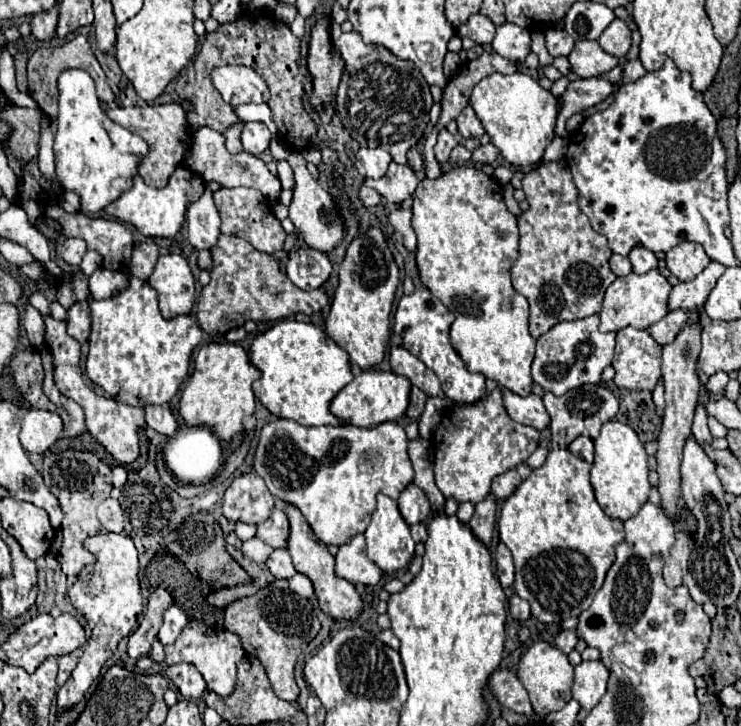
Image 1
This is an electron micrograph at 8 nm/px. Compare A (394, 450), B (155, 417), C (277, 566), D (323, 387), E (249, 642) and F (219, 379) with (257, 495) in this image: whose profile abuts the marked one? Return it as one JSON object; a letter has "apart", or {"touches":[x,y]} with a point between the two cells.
{"A":{"touches":[266,486]},"B":"apart","C":"apart","D":"apart","E":"apart","F":"apart"}

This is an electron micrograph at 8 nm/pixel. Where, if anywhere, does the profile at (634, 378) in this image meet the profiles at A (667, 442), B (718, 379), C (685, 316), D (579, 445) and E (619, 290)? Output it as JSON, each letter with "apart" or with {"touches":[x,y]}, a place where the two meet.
{"A":{"touches":[661,361]},"B":"apart","C":{"touches":[653,338]},"D":"apart","E":{"touches":[632,326]}}

